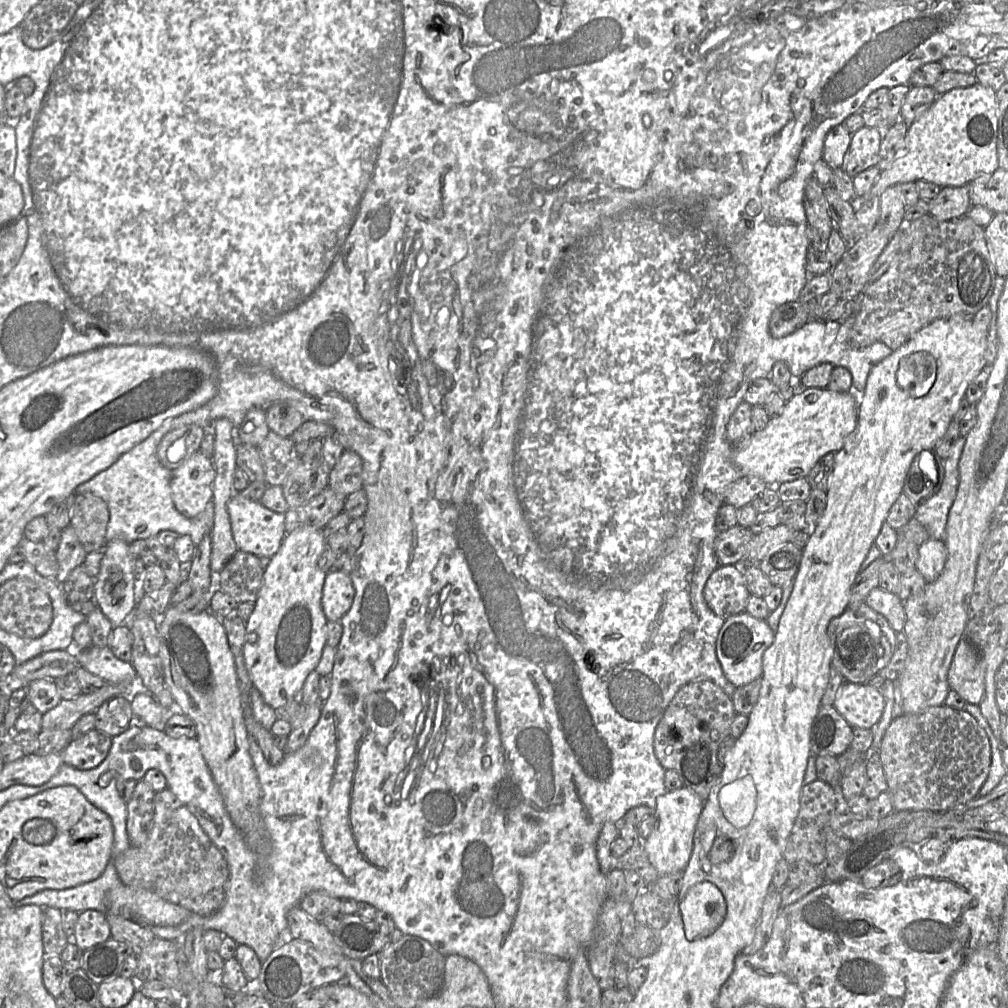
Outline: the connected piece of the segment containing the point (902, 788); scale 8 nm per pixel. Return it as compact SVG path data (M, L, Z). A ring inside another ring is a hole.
M942 705L896 717L882 739L879 757L895 811L945 812L978 797L990 770L991 746L986 732L969 713Z

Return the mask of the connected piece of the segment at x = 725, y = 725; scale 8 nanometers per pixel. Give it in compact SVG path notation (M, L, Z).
M704 679L690 682L678 691L656 728L654 751L661 765L666 770L676 771L683 785L691 789L704 802L722 774L723 763L719 761L718 751L723 740L731 735L731 724L736 715L732 697L713 681Z

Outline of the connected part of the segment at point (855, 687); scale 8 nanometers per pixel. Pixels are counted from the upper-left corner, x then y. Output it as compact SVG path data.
M844 681L833 706L853 728L872 729L884 712L884 695L866 683Z

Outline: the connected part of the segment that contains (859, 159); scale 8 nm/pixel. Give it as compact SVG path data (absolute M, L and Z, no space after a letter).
M866 126L852 134L842 165L843 170L854 177L870 167L877 166L882 137L883 130Z

